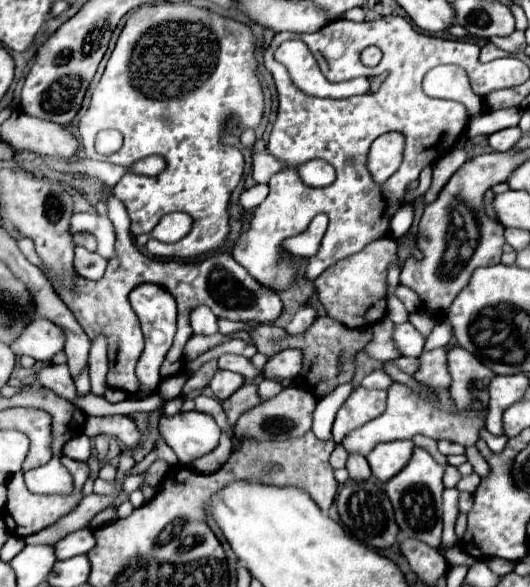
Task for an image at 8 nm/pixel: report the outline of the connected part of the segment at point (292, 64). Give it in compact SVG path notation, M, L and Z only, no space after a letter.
M285 41L277 47L275 59L283 63L297 89L315 97L351 97L369 91L369 79L359 77L343 83L329 83L307 45L303 41Z

